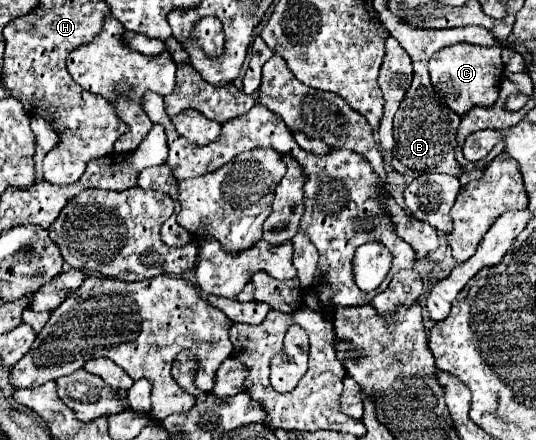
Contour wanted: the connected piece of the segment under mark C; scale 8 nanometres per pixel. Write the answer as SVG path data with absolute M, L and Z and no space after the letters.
M453 44L439 50L429 60L431 84L435 94L459 116L467 114L471 108L489 108L499 98L499 84L503 78L501 46L473 46L473 44Z

